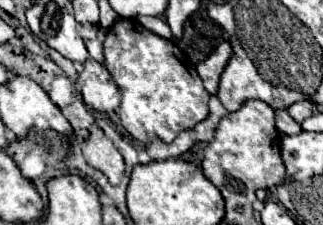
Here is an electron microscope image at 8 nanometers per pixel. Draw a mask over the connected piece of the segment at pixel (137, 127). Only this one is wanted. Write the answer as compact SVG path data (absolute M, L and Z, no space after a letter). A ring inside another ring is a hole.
M118 18L104 40L104 68L122 92L120 122L142 144L162 140L170 144L178 132L194 128L208 116L208 98L200 76L190 68L186 56L166 38L146 30L134 18Z

